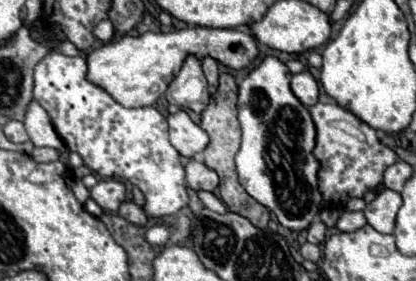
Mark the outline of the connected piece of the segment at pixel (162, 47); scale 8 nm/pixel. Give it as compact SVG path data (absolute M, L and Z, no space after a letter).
M187 26L167 34L147 32L135 38L123 36L119 42L103 44L87 56L87 78L93 84L103 86L125 108L153 106L165 94L171 80L179 74L187 56L195 56L197 60L215 58L227 68L243 70L259 56L259 44L247 32L201 26Z

